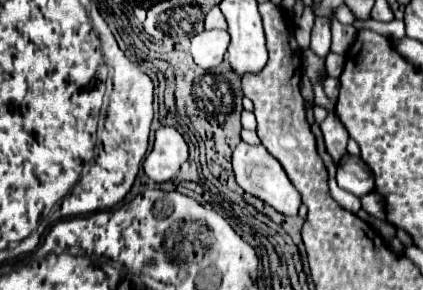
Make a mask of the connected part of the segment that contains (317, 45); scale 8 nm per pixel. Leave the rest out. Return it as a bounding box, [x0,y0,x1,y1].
[310,18,330,58]

